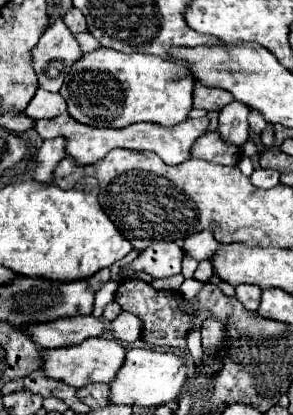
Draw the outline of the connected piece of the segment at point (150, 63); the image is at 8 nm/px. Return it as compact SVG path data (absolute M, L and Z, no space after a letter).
M99 47L75 61L59 93L67 101L69 115L91 127L127 127L137 121L173 127L187 119L193 107L193 85L193 77L181 65L155 55L127 55Z

